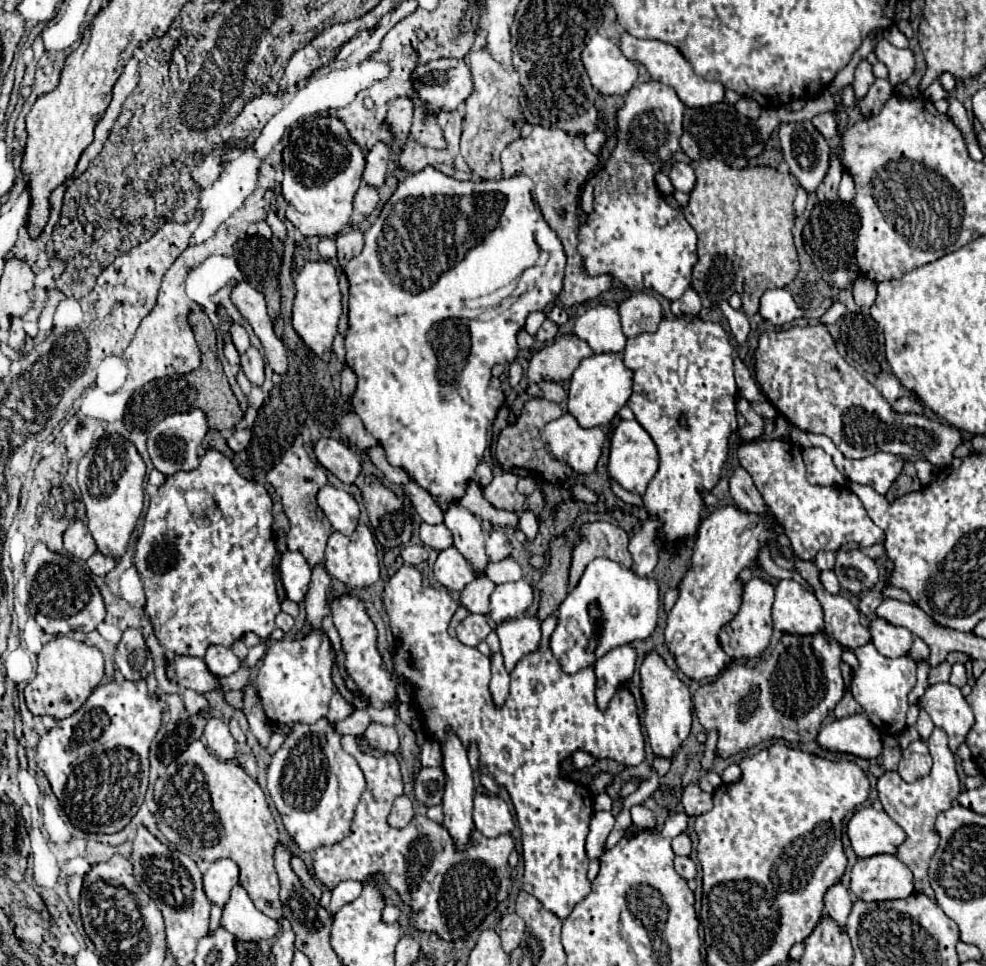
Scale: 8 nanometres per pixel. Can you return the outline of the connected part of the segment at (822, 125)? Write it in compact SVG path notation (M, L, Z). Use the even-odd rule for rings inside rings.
M823 112L813 116L813 126L827 138L831 140L833 136L837 136L837 116L833 112Z

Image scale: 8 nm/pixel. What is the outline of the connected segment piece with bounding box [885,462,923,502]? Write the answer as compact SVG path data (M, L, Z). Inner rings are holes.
M905 462L903 474L897 478L897 482L895 482L893 488L887 492L885 498L887 498L889 502L893 502L893 500L897 500L897 498L901 498L901 496L905 496L905 494L909 494L909 492L915 492L915 490L923 490L923 486L921 486L921 482L919 482L919 478L917 478L917 472L915 472L913 464L911 464L911 462Z

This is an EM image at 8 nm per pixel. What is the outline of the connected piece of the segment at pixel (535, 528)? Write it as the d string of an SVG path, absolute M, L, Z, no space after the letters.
M523 510L517 516L519 516L519 530L523 530L527 540L531 542L537 536L537 532L539 532L539 522L537 522L535 512L533 510Z

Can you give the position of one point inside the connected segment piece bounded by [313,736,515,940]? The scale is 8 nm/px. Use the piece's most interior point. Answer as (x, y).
(450, 892)

